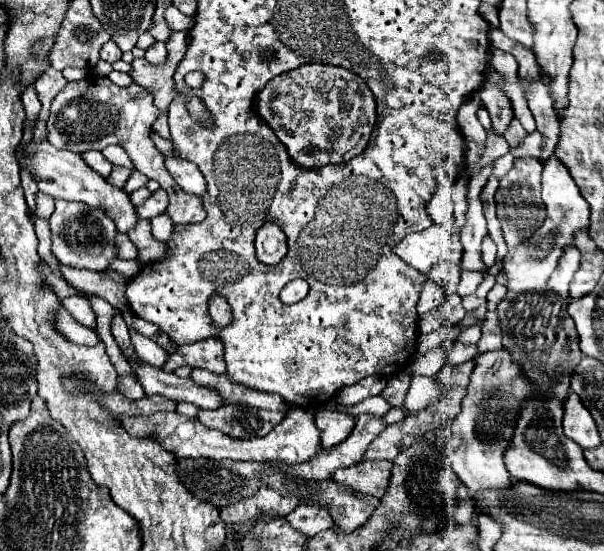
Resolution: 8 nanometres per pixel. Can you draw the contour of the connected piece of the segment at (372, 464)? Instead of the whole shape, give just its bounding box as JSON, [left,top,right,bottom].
[332,460,392,498]

